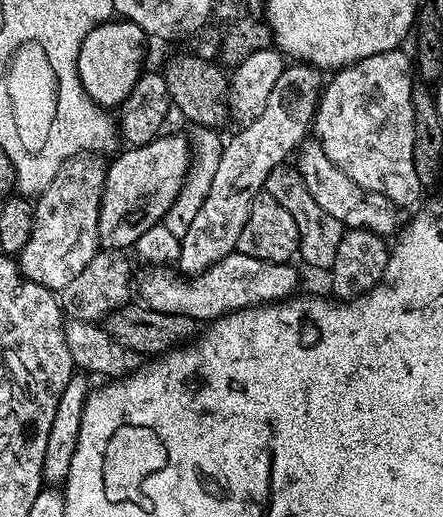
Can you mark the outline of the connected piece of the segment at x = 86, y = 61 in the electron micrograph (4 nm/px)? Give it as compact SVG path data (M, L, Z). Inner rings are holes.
M122 17L114 21L98 23L85 37L85 41L81 41L81 49L77 57L77 73L81 77L81 85L85 93L94 103L98 103L104 109L115 109L125 101L139 76L145 71L143 62L147 59L147 42L149 42L149 36L141 29L141 25L130 23Z

